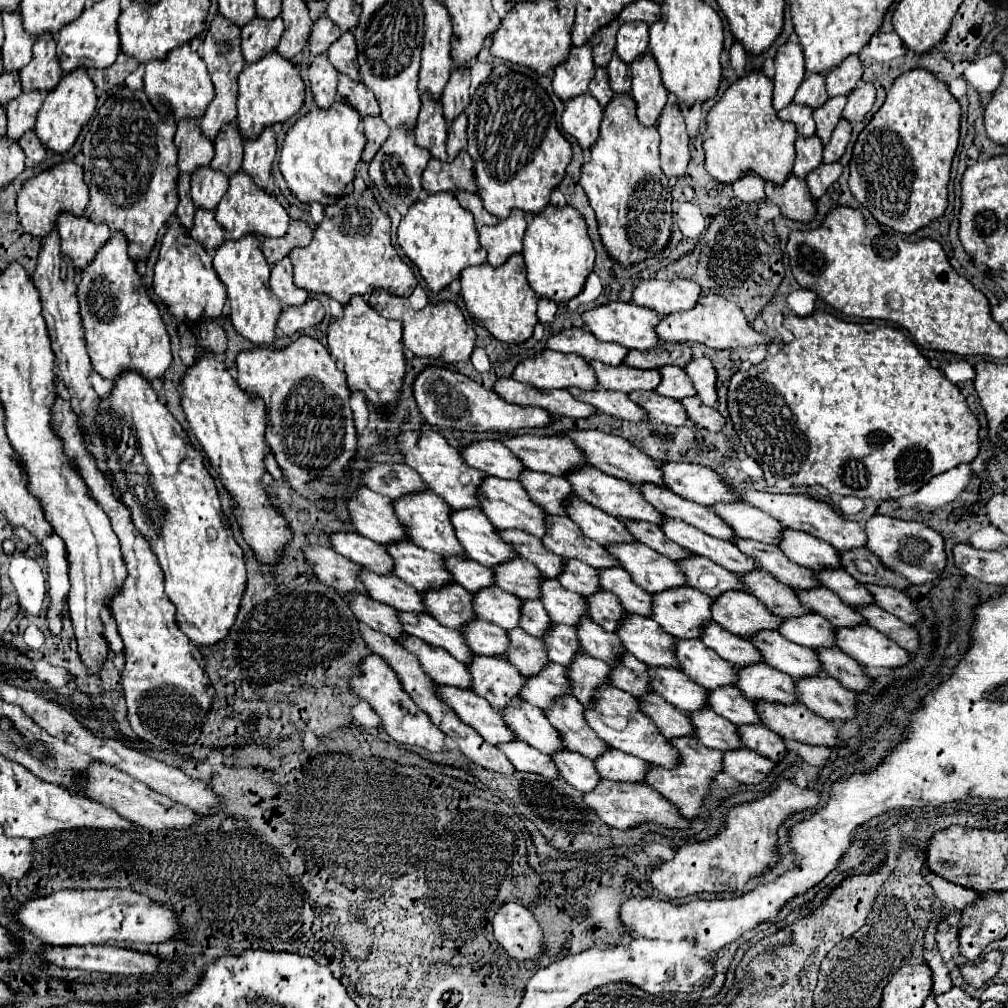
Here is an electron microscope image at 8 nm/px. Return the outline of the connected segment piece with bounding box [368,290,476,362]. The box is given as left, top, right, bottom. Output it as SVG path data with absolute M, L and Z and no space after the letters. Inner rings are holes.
M374 290L368 302L384 318L402 320L402 324L404 324L402 342L416 356L432 356L432 358L440 358L444 362L462 362L462 360L470 358L470 354L474 350L474 342L476 342L476 332L468 326L464 314L456 302L440 300L436 304L428 304L420 312L416 312L416 310L412 310L408 298L398 298L386 290Z

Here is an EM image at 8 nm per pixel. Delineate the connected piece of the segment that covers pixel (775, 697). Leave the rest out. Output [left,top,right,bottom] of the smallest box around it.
[734,662,796,704]

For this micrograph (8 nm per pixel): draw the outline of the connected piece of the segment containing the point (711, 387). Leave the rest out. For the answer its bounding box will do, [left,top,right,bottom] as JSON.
[684,356,716,406]

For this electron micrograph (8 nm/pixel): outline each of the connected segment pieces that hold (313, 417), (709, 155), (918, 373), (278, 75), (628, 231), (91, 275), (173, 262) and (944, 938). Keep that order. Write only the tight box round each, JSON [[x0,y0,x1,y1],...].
[[236,336,356,510],[706,70,796,184],[728,310,980,500],[238,50,304,138],[580,94,672,264],[76,232,172,382],[154,216,226,322],[936,910,990,999]]

